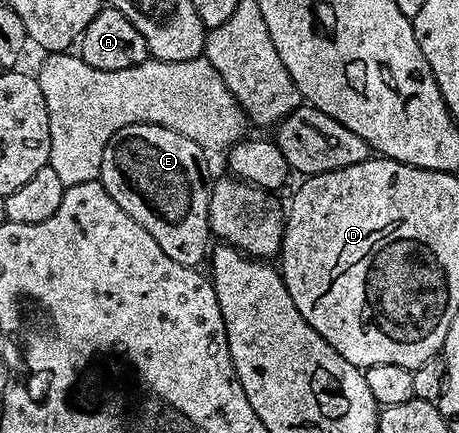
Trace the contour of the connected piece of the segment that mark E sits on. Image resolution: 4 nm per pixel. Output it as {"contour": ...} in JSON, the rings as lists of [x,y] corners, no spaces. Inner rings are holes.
{"contour":[[[127,123],[110,137],[102,153],[99,183],[106,193],[178,265],[199,268],[210,251],[208,225],[209,180],[204,180],[206,152],[190,137],[157,123]]]}

